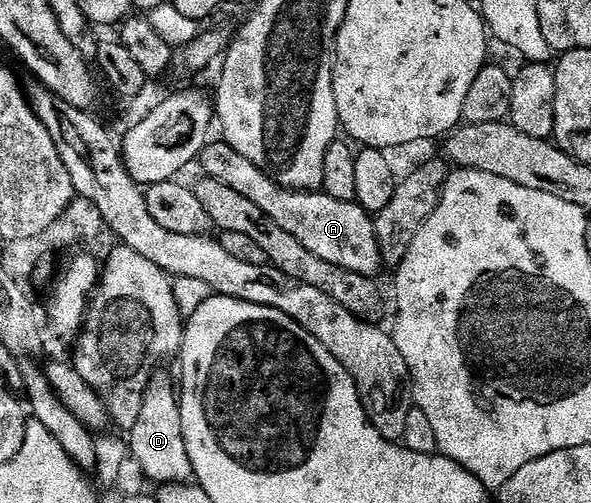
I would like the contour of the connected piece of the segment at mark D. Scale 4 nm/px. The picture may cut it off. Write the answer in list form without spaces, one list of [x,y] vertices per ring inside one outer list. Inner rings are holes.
[[[156,372],[150,378],[144,392],[144,404],[140,404],[140,420],[128,432],[128,450],[138,461],[138,466],[154,481],[154,484],[168,482],[189,483],[194,478],[192,460],[188,460],[188,448],[184,444],[182,403],[180,390],[168,375]]]

